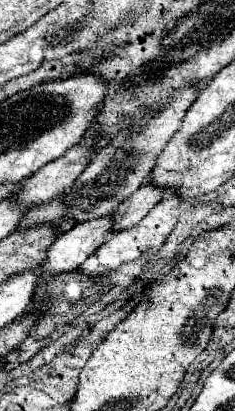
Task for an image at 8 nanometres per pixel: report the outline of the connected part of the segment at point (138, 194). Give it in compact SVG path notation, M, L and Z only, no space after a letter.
M153 183L141 185L113 213L115 231L123 231L123 229L129 229L131 225L137 225L137 221L141 221L153 209L153 205L163 199L163 193L165 193L165 189L163 187L155 187Z

